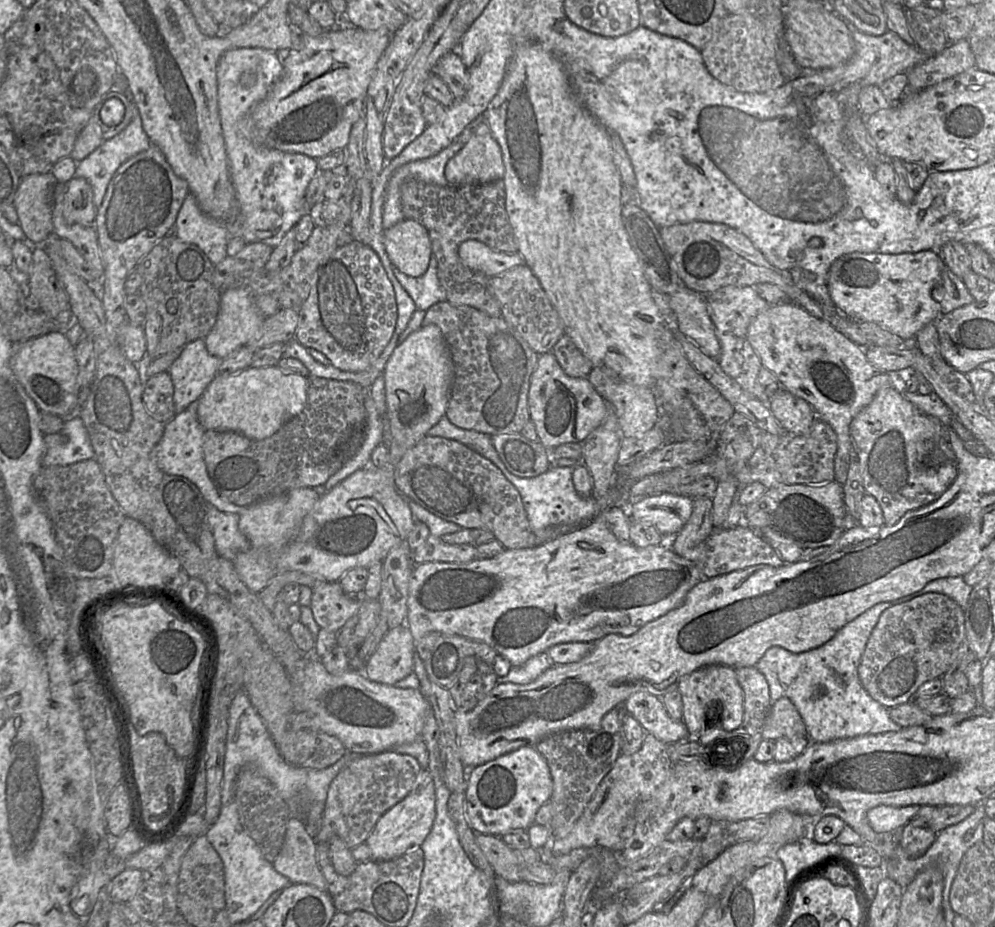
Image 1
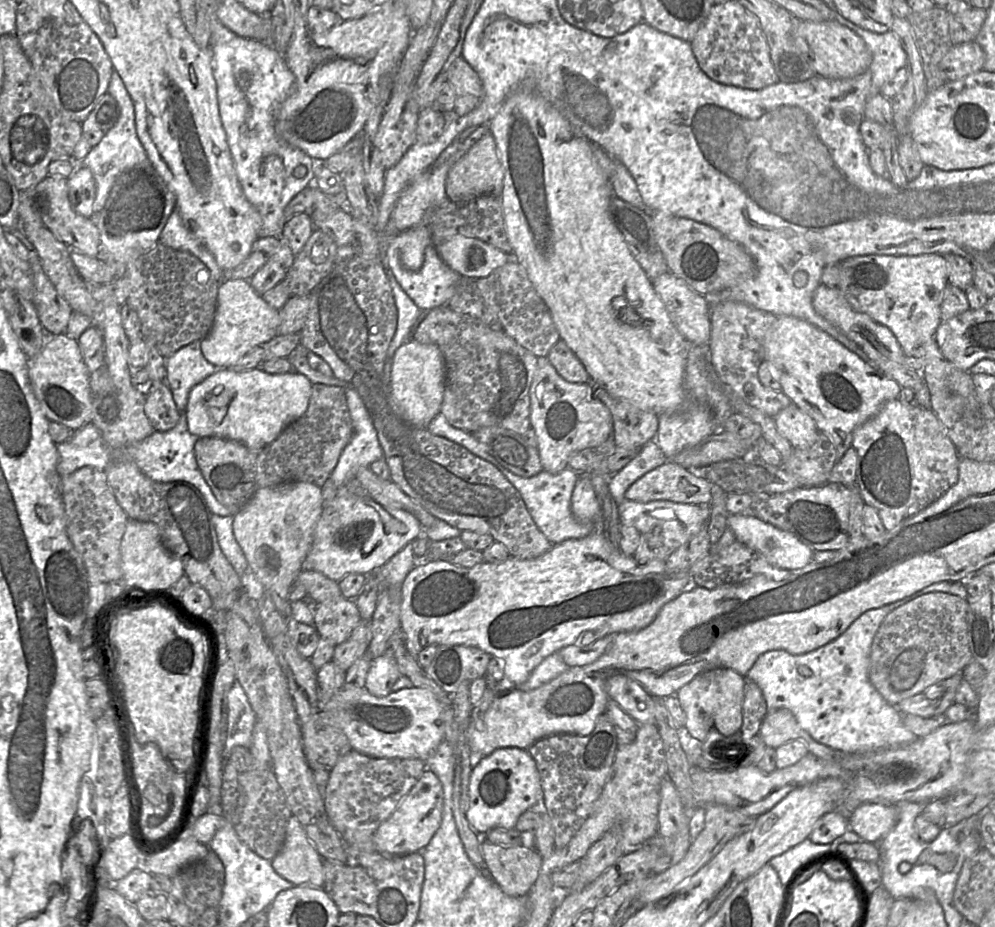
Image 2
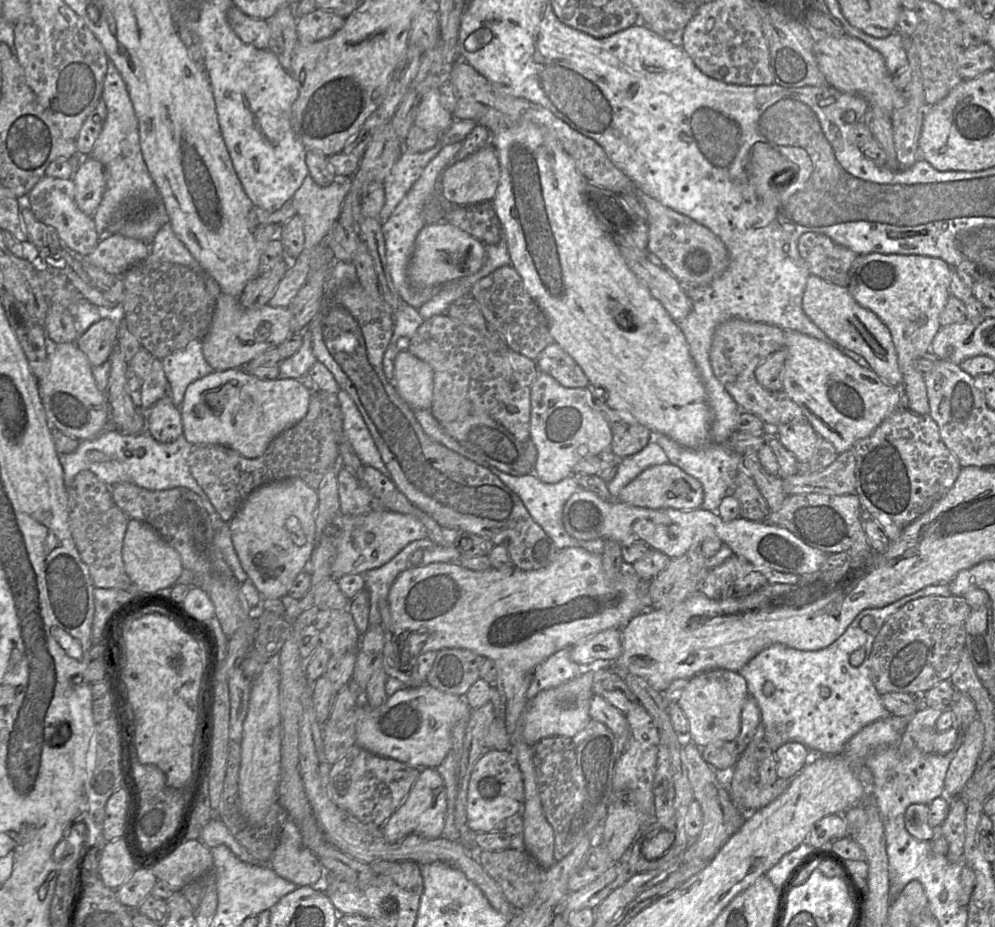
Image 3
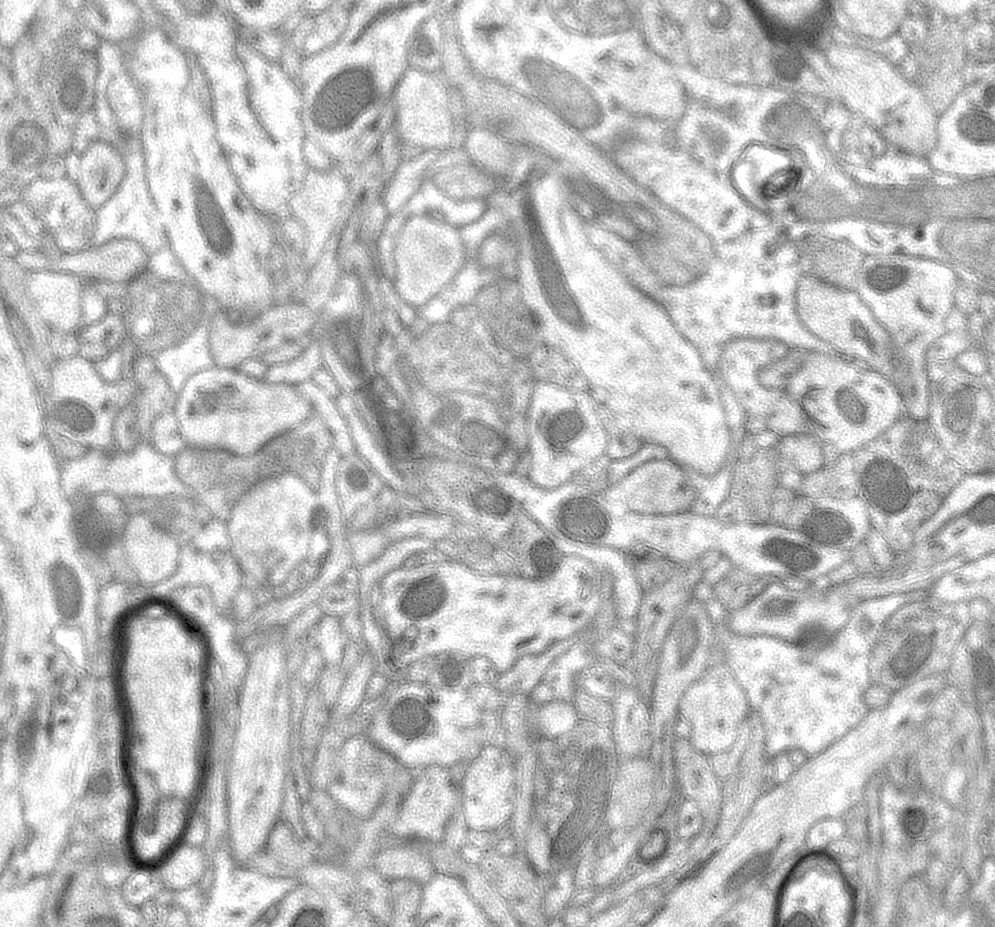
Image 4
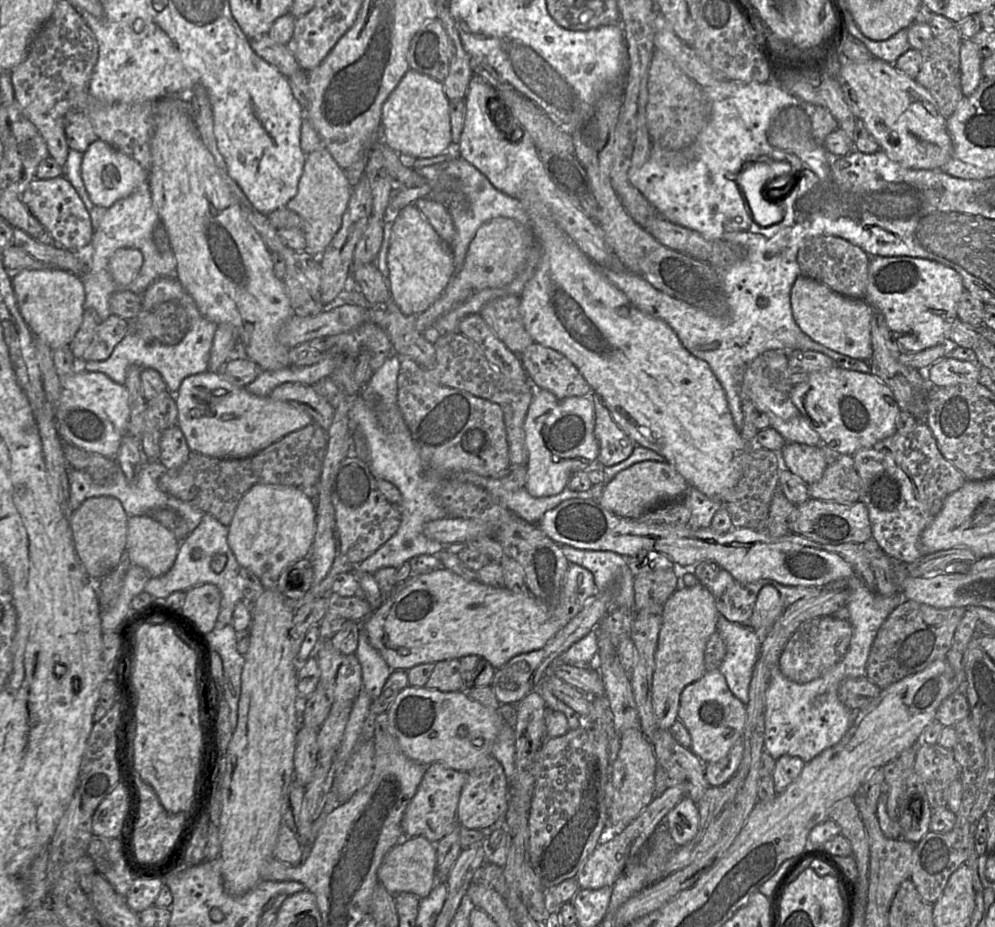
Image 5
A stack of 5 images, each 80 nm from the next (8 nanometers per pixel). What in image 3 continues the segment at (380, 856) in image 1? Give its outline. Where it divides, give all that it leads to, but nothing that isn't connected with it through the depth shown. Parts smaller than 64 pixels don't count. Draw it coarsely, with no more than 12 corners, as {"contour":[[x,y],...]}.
{"contour":[[423,768],[405,800],[381,827],[399,841],[442,837],[447,790]]}

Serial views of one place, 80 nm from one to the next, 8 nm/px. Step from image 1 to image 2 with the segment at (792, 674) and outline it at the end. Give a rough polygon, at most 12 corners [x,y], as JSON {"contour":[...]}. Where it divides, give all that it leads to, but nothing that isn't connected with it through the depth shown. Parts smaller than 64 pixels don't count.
{"contour":[[964,581],[870,609],[800,655],[767,651],[744,678],[768,712],[814,740],[860,755],[918,737],[869,680],[891,611]]}

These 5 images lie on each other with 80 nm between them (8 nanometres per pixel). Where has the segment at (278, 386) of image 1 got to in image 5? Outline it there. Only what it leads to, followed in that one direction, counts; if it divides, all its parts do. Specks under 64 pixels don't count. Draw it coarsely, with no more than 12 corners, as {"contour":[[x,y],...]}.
{"contour":[[187,376],[174,398],[190,450],[247,458],[313,421],[234,385]]}

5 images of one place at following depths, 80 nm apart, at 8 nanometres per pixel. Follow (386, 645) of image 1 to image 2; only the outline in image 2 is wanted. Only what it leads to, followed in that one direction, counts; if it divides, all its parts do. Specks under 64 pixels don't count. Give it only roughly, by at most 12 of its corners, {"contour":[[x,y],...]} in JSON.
{"contour":[[388,647],[371,661],[365,687],[385,697],[400,676]]}

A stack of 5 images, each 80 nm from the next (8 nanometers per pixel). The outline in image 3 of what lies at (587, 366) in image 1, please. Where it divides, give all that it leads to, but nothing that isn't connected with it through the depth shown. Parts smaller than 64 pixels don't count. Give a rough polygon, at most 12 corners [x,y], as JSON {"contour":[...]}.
{"contour":[[557,343],[535,363],[564,387],[590,384],[581,367]]}

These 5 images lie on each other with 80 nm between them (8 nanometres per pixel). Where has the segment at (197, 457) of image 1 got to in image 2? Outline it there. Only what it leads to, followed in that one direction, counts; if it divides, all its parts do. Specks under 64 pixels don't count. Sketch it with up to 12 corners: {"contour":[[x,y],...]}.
{"contour":[[181,411],[125,453],[152,480],[190,483],[213,514],[231,515],[198,467]]}

